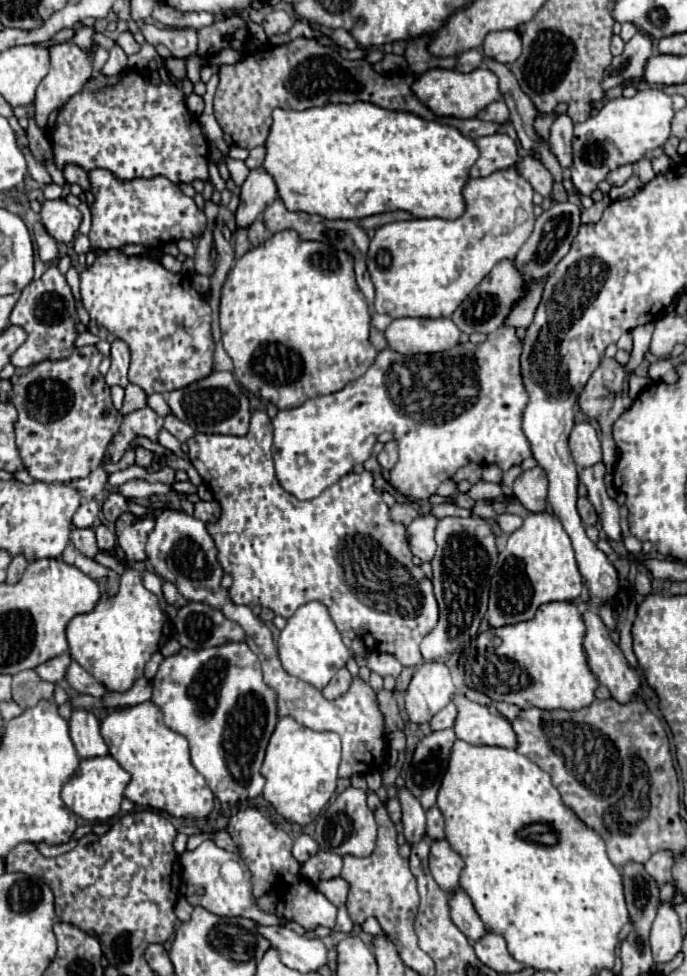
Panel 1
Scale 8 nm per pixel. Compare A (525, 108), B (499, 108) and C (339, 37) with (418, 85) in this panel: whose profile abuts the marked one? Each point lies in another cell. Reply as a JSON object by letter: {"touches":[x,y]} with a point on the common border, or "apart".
{"A":{"touches":[497,79]},"B":{"touches":[487,104]},"C":"apart"}

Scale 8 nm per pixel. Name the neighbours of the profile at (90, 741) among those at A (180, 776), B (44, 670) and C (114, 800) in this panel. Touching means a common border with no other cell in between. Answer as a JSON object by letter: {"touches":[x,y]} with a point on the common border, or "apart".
{"A":{"touches":[102,737]},"B":"apart","C":{"touches":[94,756]}}

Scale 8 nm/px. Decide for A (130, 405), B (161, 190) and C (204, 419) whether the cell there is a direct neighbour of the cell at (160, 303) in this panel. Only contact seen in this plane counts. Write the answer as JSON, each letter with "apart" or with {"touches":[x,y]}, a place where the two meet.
{"A":{"touches":[140,387]},"B":{"touches":[108,249]},"C":{"touches":[190,383]}}

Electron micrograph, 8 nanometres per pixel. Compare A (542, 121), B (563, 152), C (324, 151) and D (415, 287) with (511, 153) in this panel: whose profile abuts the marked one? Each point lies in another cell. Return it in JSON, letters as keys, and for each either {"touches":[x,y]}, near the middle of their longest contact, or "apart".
{"A":"apart","B":"apart","C":{"touches":[476,159]},"D":{"touches":[493,172]}}

